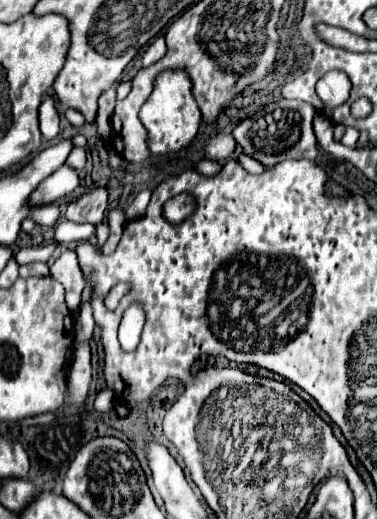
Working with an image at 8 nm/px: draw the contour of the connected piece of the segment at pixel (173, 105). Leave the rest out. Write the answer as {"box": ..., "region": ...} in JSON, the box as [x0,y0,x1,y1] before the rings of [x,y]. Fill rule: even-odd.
{"box":[139,71,201,155],"region":[[[165,71],[165,73],[157,75],[155,87],[142,105],[139,118],[149,131],[149,149],[153,155],[175,153],[183,149],[185,145],[189,145],[201,125],[201,111],[197,107],[197,101],[193,99],[189,75],[183,71]],[[169,137],[173,137],[173,139],[169,141]],[[169,143],[175,147],[169,147]]]}

